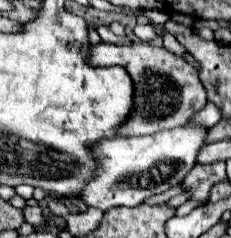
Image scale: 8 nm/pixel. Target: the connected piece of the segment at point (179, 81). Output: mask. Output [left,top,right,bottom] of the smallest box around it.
[90,42,206,136]

